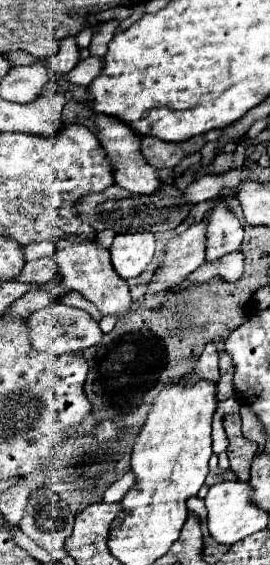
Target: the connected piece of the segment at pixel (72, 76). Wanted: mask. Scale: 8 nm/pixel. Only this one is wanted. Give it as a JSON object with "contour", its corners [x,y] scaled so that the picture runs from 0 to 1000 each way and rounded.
{"contour":[[[322,103],[322,106],[300,106],[248,135],[241,142],[248,145],[270,145],[285,152],[330,152],[337,142],[374,127],[381,120],[381,103]]]}

